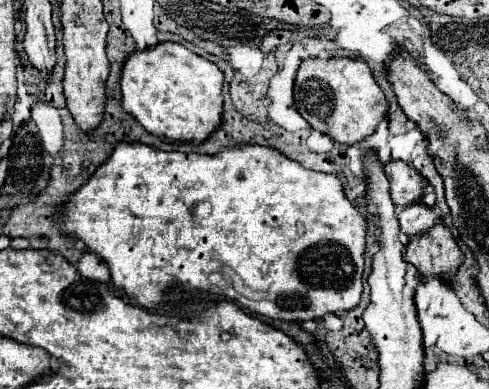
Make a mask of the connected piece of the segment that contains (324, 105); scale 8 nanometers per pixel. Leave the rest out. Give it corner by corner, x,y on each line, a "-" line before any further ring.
306,58
300,62
294,80
294,100
298,112
308,124
328,134
340,144
358,144
370,136
378,122
386,118
388,102
384,92
376,84
372,70
362,60
352,58

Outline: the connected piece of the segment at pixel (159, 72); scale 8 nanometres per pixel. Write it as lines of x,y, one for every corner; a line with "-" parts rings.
178,42
134,50
122,64
122,108
150,134
168,140
206,140
220,124
224,74
218,66

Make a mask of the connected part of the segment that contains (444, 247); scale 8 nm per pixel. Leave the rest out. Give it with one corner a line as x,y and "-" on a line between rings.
438,220
426,234
408,238
404,258
414,264
422,276
450,278
464,260
464,254
454,242
448,226

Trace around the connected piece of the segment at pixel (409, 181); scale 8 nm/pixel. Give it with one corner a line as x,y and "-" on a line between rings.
390,160
384,164
384,172
390,182
392,202
396,206
408,206
422,198
422,194
424,194
422,176
408,162

